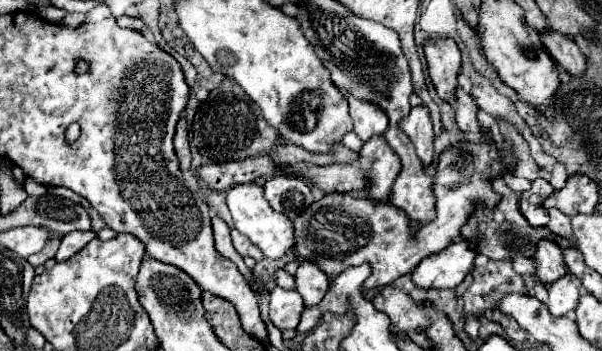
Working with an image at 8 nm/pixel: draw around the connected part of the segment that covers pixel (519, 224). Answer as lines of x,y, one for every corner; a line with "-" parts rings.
495,177
491,181
491,187
501,195
501,201
495,207
485,207
481,201
475,201
475,211
471,211
471,215
467,217
467,223
463,225
461,237
463,241
481,255
487,255
493,261
499,259
515,259
515,257
533,257
535,255
535,247
541,239
549,239
555,241
559,247
567,249
567,247
575,247
573,241
567,239
559,239
555,237
551,231
547,231
547,227
531,227
527,223
527,219
521,215
519,211
519,201
517,195
505,185
505,181
501,177

